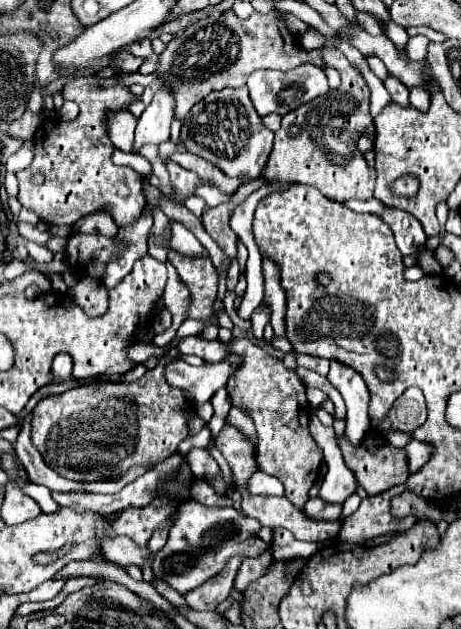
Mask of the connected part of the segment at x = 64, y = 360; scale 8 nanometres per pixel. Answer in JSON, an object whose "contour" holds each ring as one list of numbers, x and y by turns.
{"contour":[[59,352,55,356,55,360,53,360,53,374,55,374,55,378,59,382,67,382,69,380,69,382,77,384,77,380,73,380,73,376,71,376,71,370,73,370,71,356,67,352]]}

